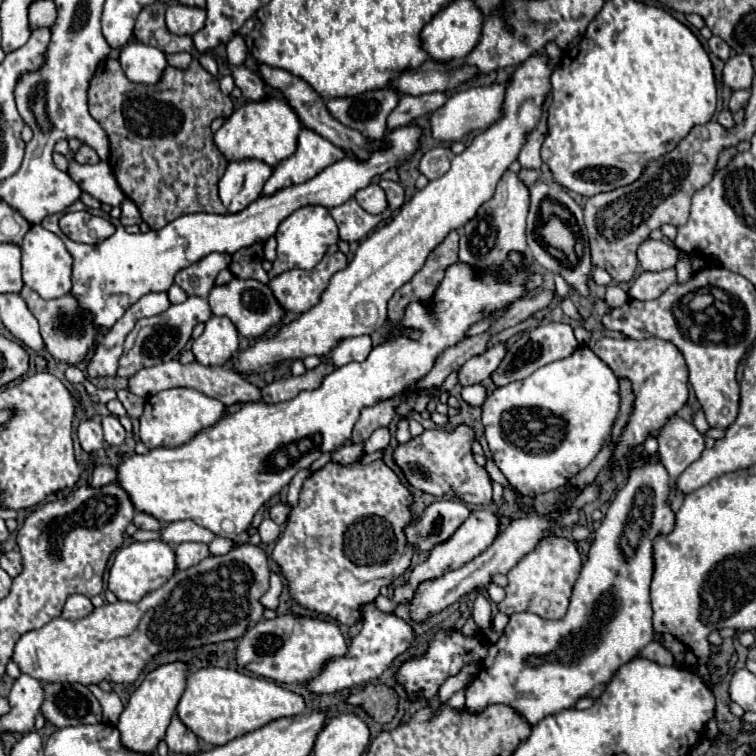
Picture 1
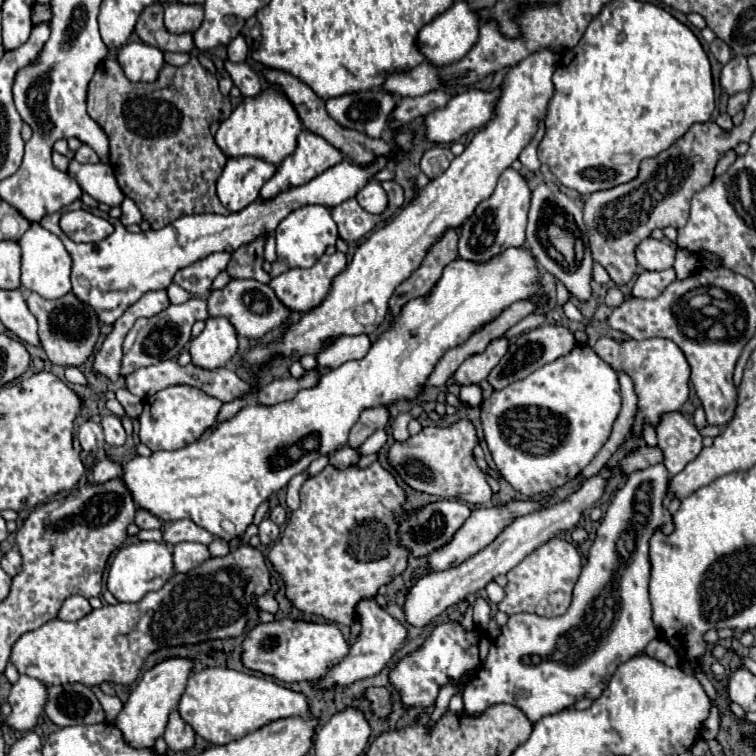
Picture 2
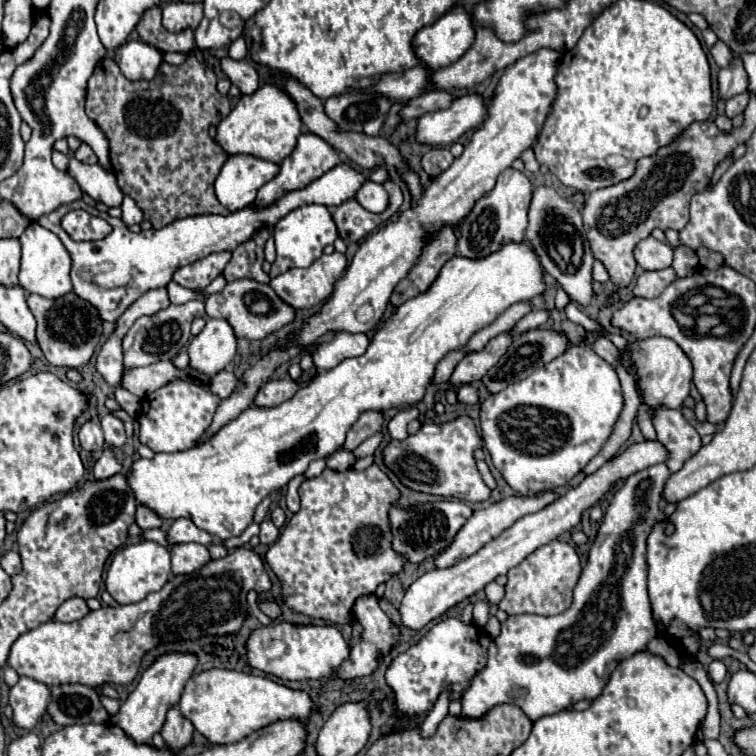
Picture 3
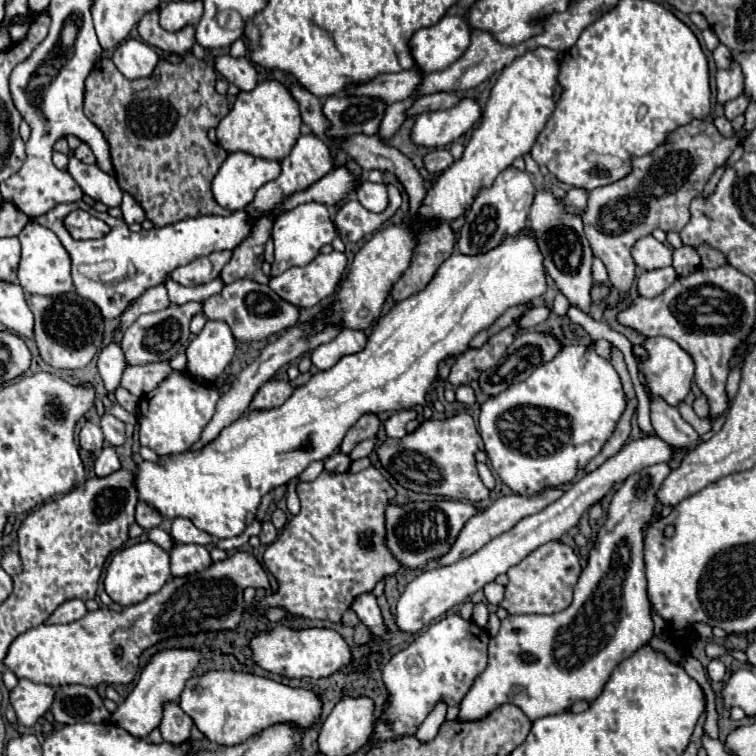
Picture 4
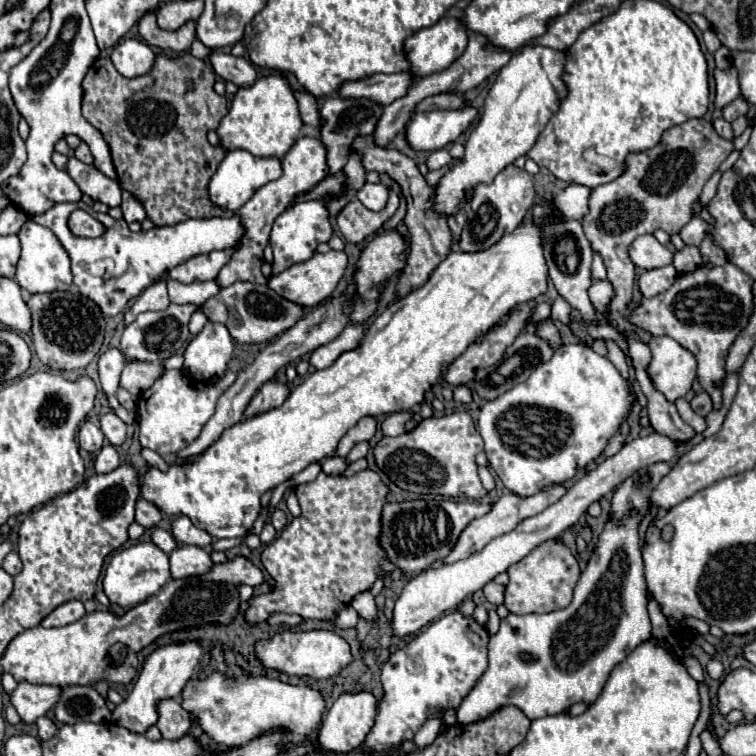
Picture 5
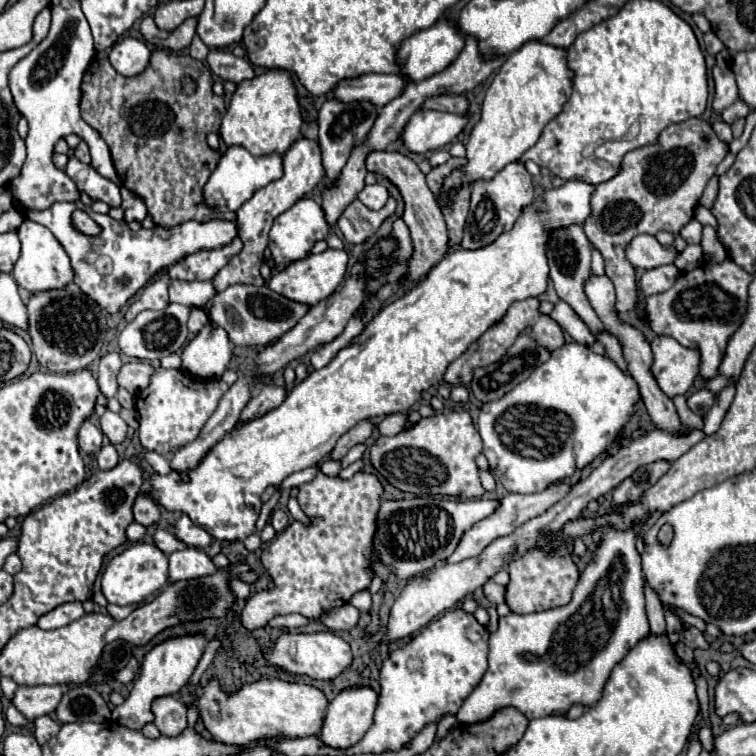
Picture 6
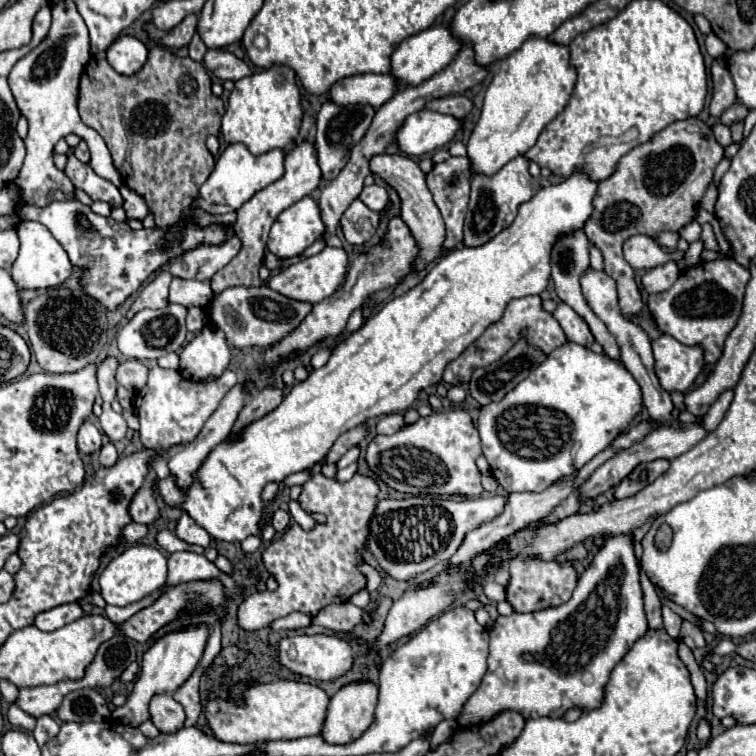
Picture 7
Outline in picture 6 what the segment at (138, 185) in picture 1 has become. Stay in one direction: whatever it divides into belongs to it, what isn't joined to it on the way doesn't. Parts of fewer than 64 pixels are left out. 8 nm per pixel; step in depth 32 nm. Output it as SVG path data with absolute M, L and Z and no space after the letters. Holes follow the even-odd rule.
M154 52L154 60L144 74L126 78L112 68L108 58L96 58L82 80L80 110L82 118L106 140L122 186L144 200L148 216L152 216L156 226L172 228L184 220L204 222L212 218L236 218L234 212L218 212L204 202L204 184L208 182L212 170L216 170L222 156L208 146L206 136L208 132L216 132L220 128L220 120L226 112L224 98L212 92L212 72L204 62L194 60L192 56Z

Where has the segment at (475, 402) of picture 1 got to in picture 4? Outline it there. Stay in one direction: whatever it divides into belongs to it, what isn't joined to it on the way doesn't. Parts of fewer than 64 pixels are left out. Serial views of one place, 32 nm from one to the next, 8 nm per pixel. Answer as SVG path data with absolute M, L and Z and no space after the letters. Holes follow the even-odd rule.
M458 386L456 388L456 402L460 402L460 404L474 404L476 402L476 394L474 394L472 386Z

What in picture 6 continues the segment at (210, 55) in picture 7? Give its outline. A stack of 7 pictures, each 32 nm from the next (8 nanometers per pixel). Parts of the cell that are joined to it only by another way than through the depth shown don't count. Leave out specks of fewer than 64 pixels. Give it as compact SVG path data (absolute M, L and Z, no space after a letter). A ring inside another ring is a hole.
M210 50L208 54L208 64L212 68L212 72L222 78L222 80L230 80L234 84L240 84L244 80L252 80L254 68L246 58L238 58L232 52L224 52L224 50Z

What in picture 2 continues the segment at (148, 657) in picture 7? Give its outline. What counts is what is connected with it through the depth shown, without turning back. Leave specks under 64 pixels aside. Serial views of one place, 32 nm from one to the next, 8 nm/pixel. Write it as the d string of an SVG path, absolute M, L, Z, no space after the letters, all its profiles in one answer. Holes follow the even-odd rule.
M172 658L172 660L164 660L164 662L156 664L152 670L148 670L144 674L144 678L136 686L136 690L130 694L128 702L124 704L122 712L116 718L116 726L122 730L124 740L132 748L148 748L148 750L154 748L156 738L160 738L166 730L170 712L174 712L180 702L180 696L186 688L186 680L190 676L190 670L192 670L190 660Z

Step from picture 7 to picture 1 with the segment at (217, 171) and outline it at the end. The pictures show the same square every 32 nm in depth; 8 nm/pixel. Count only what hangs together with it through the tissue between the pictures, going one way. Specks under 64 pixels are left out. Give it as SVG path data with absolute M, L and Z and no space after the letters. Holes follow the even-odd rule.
M260 160L230 162L218 188L220 200L230 214L244 210L248 204L260 198L262 186L272 174L272 168Z

